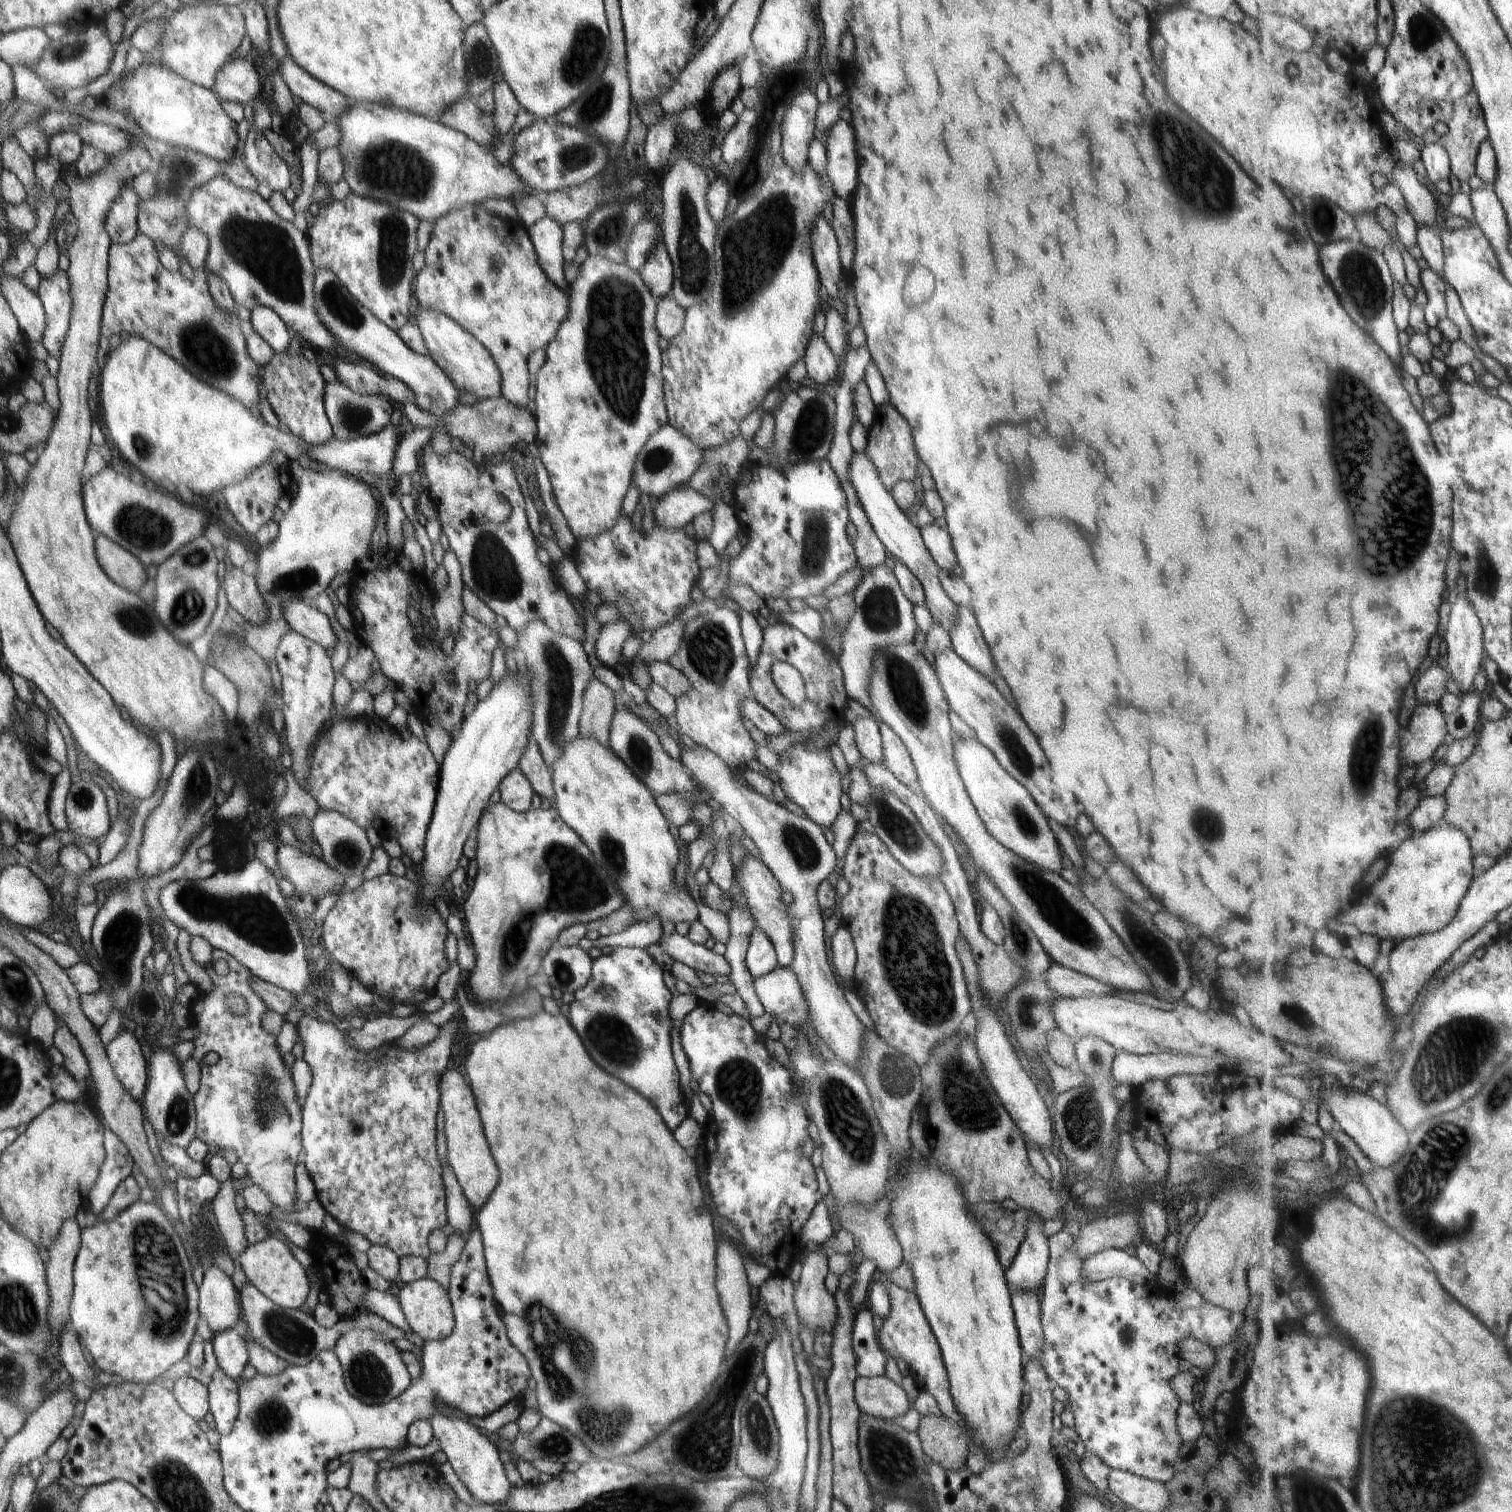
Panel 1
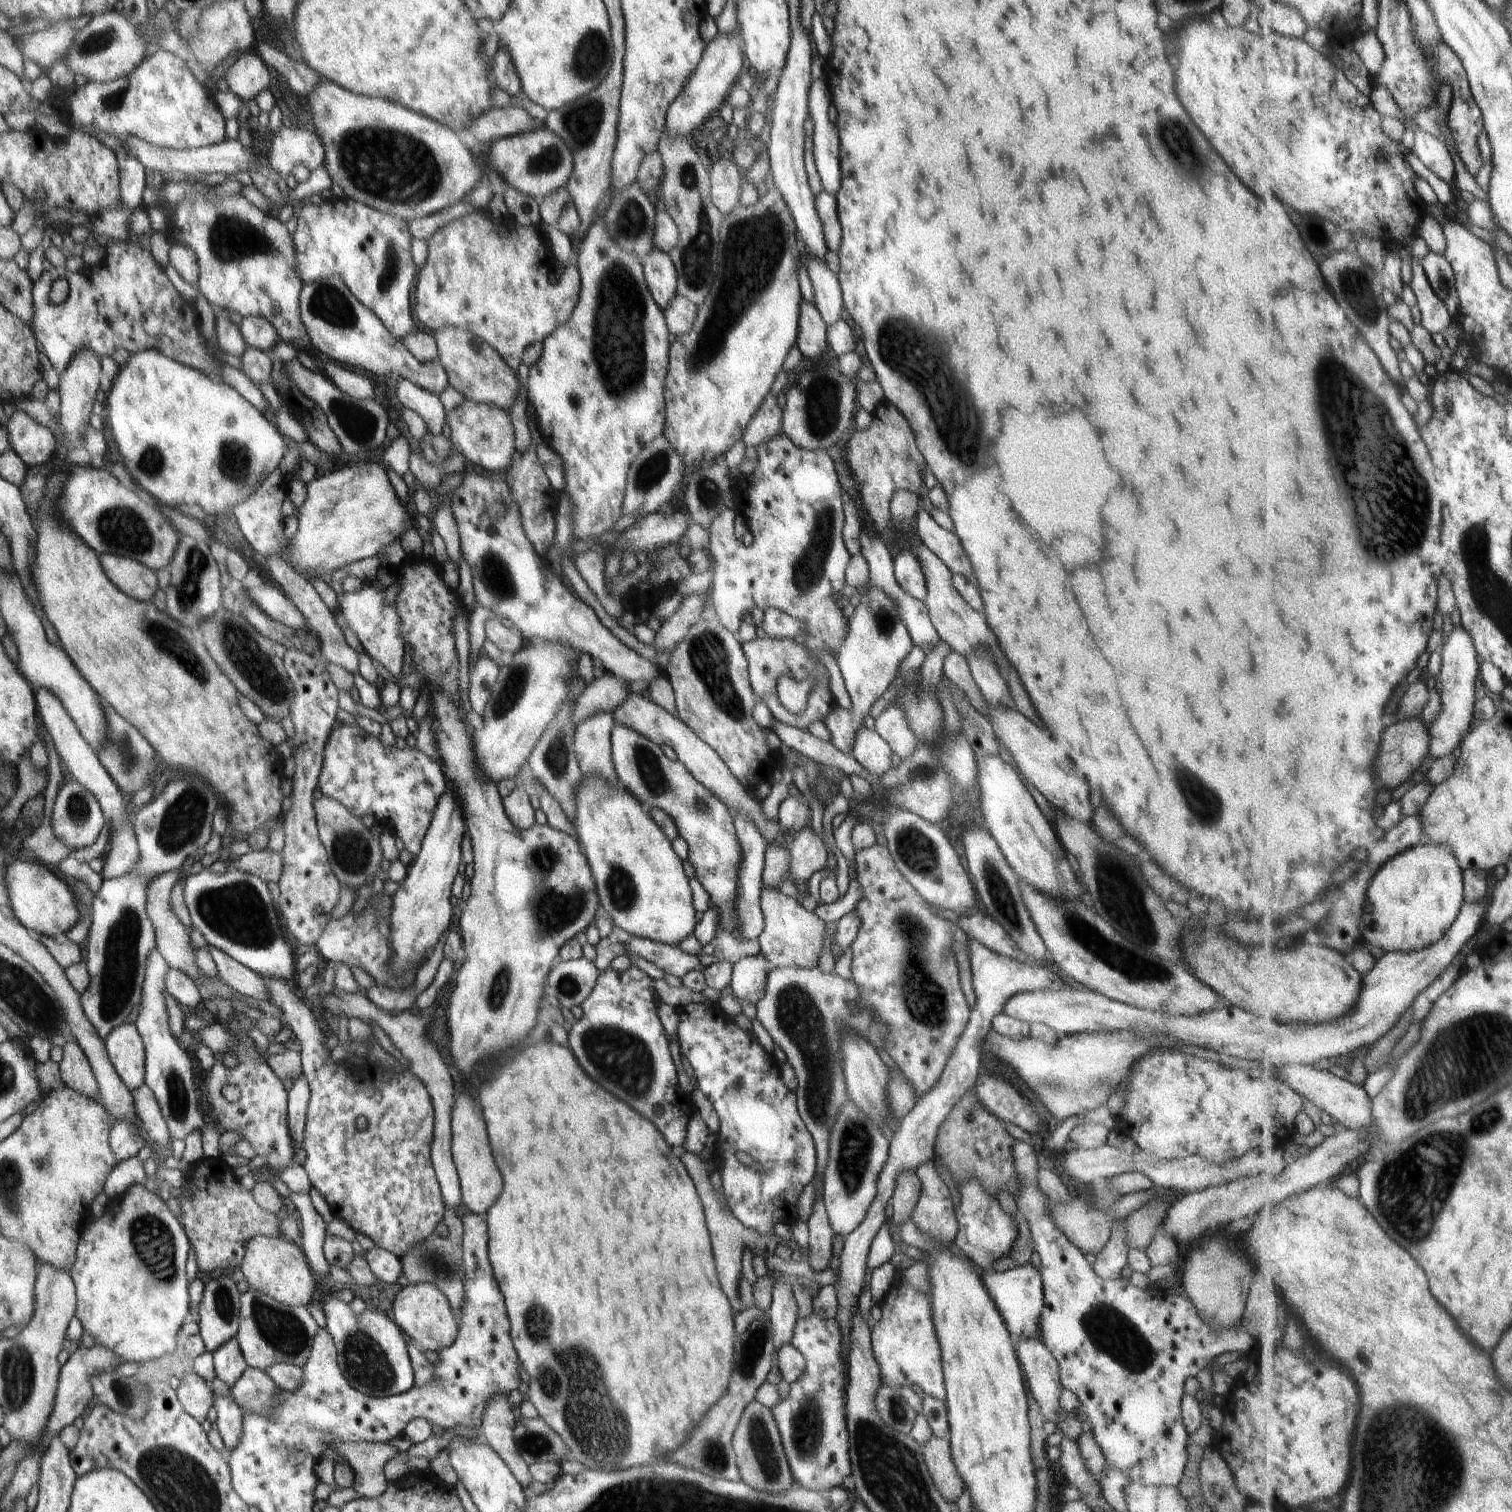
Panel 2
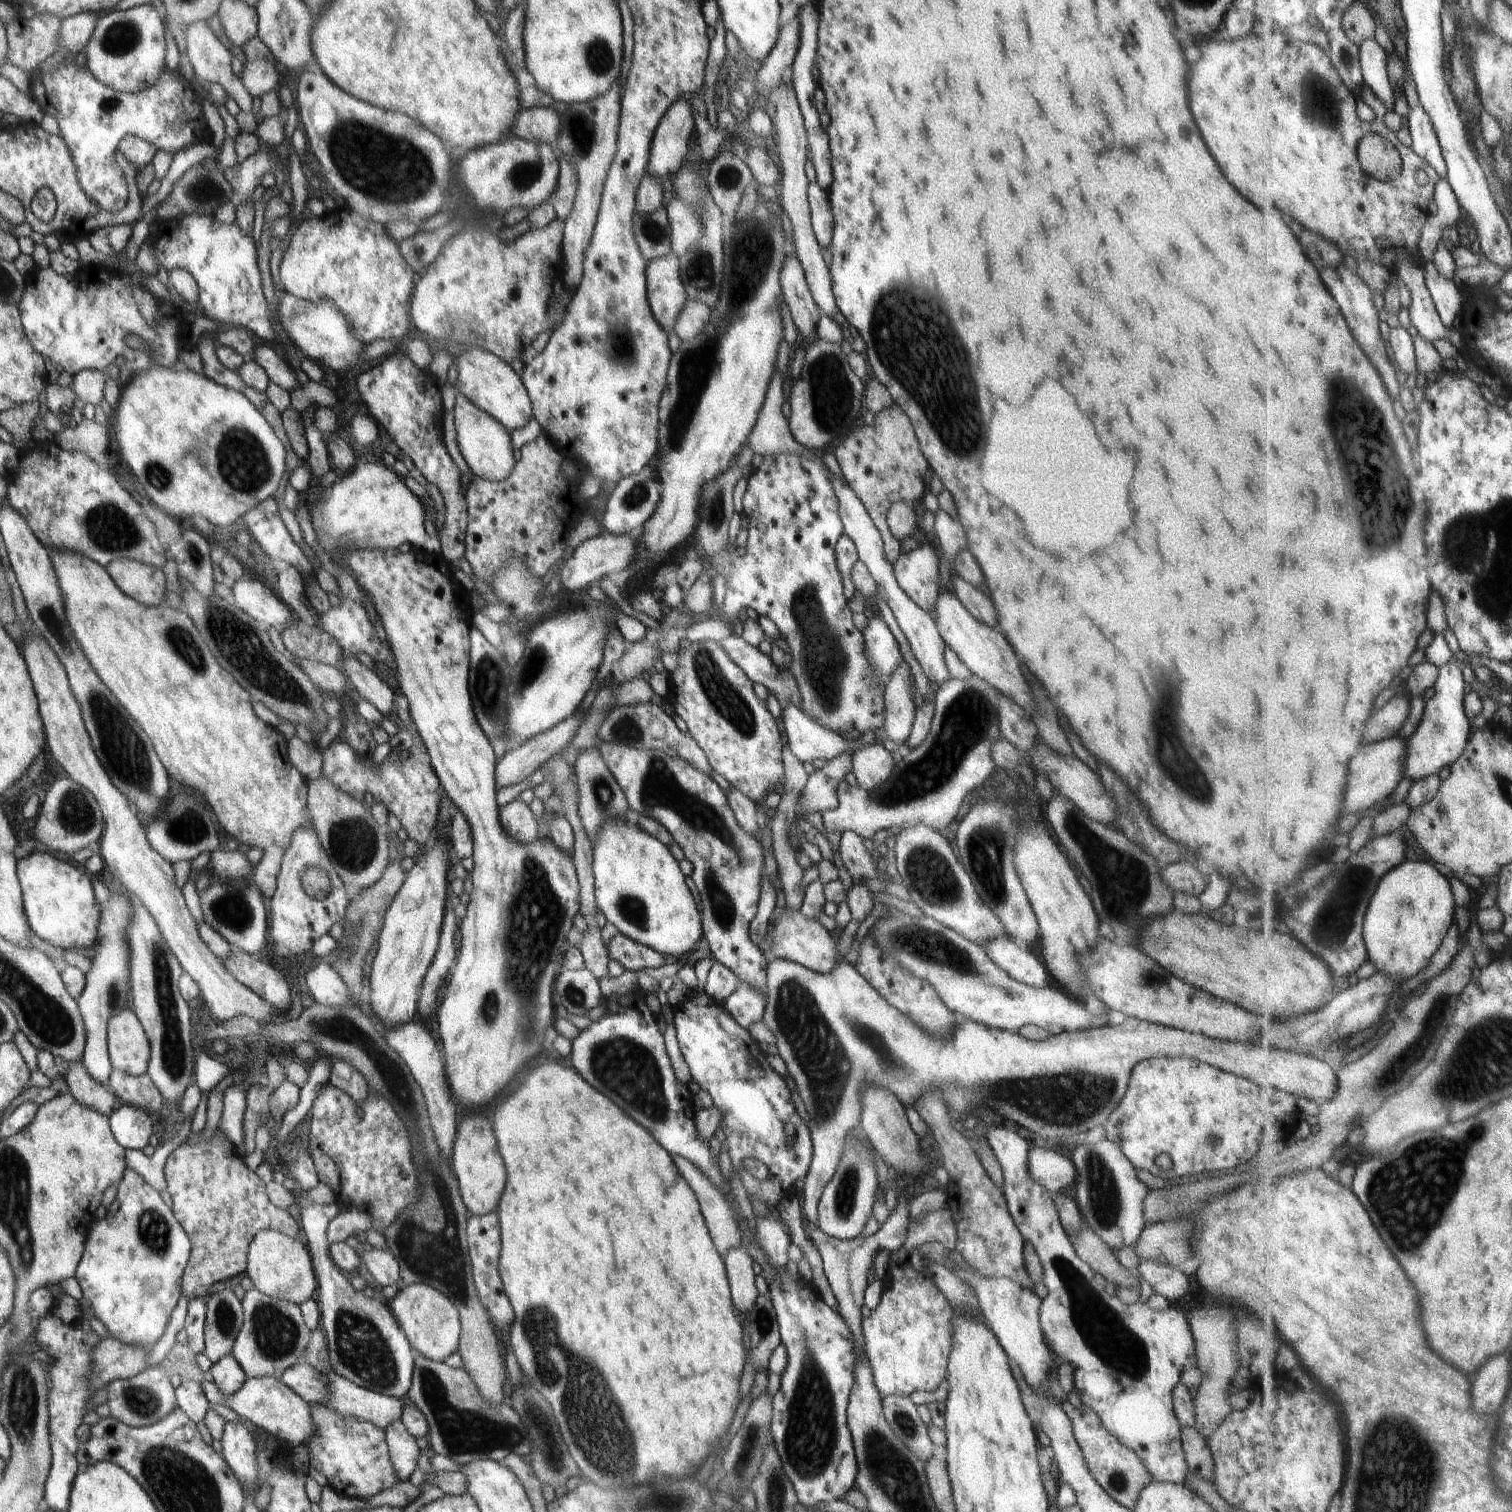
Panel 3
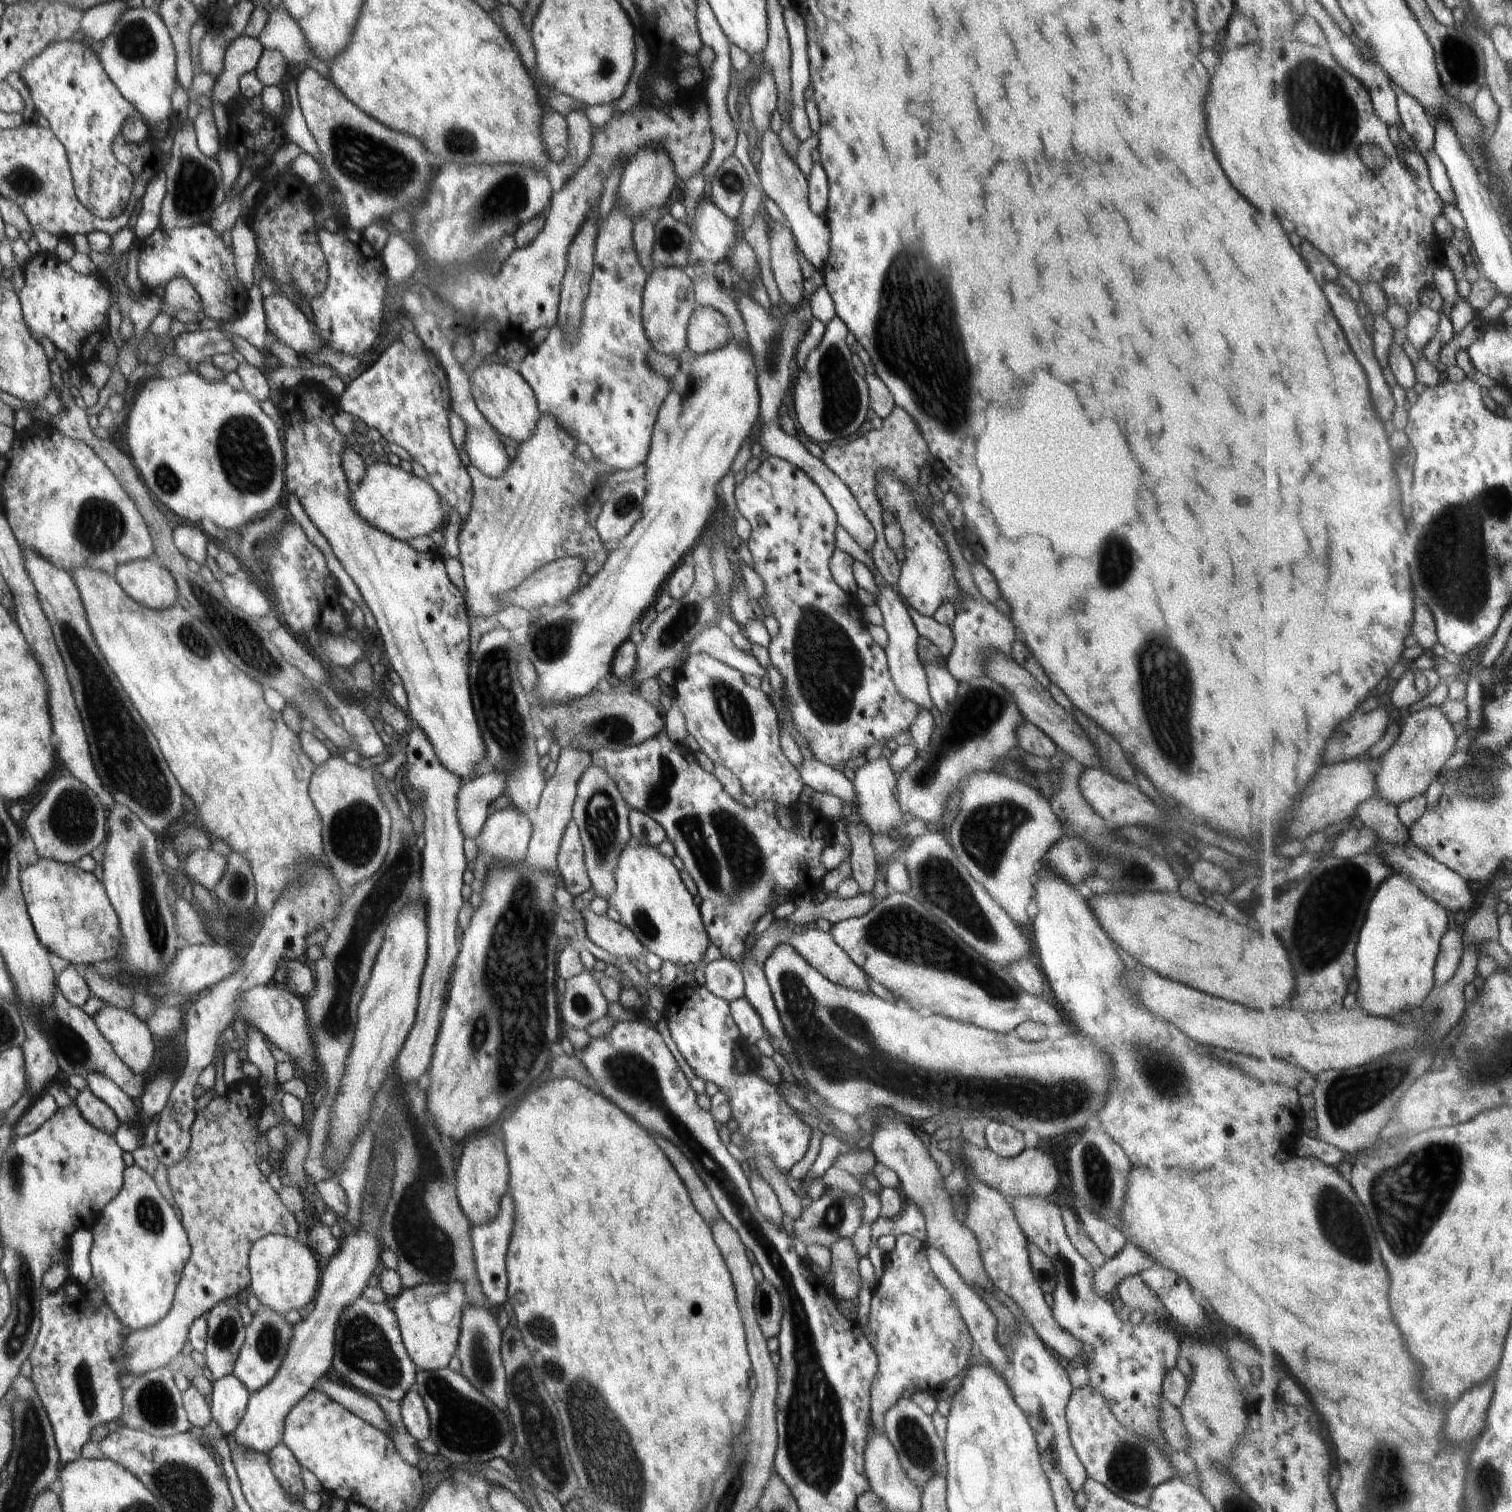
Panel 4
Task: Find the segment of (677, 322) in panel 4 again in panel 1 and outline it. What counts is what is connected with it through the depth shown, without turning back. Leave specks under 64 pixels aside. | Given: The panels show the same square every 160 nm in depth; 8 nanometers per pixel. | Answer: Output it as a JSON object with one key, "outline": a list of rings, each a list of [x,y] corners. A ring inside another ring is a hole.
{"outline":[[[663,242],[653,249],[639,273],[656,300],[670,296],[673,287],[673,264]]]}

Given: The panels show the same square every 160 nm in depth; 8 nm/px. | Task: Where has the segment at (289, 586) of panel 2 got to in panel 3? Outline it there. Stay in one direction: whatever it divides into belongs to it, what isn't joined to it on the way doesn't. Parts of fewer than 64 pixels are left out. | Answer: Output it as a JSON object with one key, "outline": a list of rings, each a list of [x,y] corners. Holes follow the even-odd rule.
{"outline":[[[344,653],[344,672],[350,683],[358,690],[358,694],[373,704],[385,717],[394,709],[393,690],[389,681],[366,667],[357,658],[347,657]]]}

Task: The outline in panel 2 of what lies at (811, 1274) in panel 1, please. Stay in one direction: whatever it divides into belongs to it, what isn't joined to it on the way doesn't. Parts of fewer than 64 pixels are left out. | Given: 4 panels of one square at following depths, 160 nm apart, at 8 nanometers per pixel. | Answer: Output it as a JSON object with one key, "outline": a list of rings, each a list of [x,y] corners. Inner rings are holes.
{"outline":[[[816,1188],[812,1214],[807,1225],[809,1230],[809,1264],[819,1275],[829,1266],[830,1256],[832,1256],[832,1238],[835,1237],[834,1231],[830,1226],[821,1190]]]}

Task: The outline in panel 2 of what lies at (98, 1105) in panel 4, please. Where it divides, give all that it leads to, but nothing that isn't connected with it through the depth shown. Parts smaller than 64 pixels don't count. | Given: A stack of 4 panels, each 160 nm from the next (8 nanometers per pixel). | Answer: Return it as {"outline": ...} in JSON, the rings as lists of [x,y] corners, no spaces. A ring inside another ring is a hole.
{"outline":[[[78,1043],[66,1044],[63,1060],[59,1063],[59,1073],[63,1086],[75,1090],[88,1098],[96,1098],[99,1086],[89,1060]]]}

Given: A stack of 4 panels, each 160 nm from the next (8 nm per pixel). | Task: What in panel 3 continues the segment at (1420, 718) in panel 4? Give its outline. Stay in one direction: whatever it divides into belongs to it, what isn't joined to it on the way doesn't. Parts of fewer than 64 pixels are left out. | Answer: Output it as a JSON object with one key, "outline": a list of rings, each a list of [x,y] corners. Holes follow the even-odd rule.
{"outline":[[[1452,660],[1441,668],[1439,681],[1435,686],[1435,697],[1427,704],[1416,734],[1407,741],[1406,775],[1414,781],[1440,774],[1446,766],[1452,767],[1471,744],[1471,738],[1478,724],[1467,713],[1468,692],[1470,692],[1469,685],[1460,666],[1456,666]]]}

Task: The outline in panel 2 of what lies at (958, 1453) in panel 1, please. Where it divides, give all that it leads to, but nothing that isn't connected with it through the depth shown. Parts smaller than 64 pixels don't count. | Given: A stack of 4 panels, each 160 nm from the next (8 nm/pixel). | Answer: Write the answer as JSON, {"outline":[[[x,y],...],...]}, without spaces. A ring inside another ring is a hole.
{"outline":[[[932,1436],[922,1447],[927,1469],[938,1492],[946,1502],[955,1505],[964,1494],[965,1484],[952,1462],[949,1442],[949,1437]]]}

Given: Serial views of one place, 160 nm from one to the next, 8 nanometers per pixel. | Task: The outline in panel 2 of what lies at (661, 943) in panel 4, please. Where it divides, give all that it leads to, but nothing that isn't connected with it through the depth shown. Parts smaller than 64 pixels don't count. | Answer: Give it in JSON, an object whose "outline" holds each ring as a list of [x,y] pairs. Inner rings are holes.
{"outline":[[[597,773],[592,775],[583,775],[583,781],[579,784],[576,793],[576,814],[575,822],[572,823],[576,829],[576,836],[581,843],[583,853],[586,855],[586,860],[590,865],[594,882],[597,890],[597,897],[599,898],[600,909],[604,910],[609,918],[612,920],[617,930],[622,930],[626,935],[634,937],[642,937],[643,939],[650,939],[657,943],[664,943],[673,947],[678,946],[685,938],[692,935],[697,925],[696,909],[693,903],[693,892],[689,885],[689,878],[686,877],[684,869],[682,868],[682,861],[672,849],[672,841],[664,834],[664,831],[652,820],[651,815],[646,807],[643,806],[638,799],[635,799],[622,784],[612,785],[608,783],[603,777]]]}

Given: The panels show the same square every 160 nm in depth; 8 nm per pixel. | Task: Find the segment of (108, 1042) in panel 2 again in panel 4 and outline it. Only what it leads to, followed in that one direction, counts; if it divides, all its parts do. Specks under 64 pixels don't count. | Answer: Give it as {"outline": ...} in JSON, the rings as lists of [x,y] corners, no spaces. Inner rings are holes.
{"outline":[[[107,1004],[93,1016],[93,1019],[98,1030],[112,1045],[116,1056],[120,1058],[134,1074],[143,1075],[144,1072],[150,1068],[152,1058],[154,1058],[154,1052],[156,1052],[156,1046],[154,1045],[153,1036],[148,1025],[142,1022],[134,1012]]]}

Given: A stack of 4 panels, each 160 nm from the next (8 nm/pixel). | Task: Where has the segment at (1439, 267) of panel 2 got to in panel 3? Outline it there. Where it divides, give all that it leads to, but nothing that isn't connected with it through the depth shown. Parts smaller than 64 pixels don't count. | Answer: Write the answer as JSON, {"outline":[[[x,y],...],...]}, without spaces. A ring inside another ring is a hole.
{"outline":[[[1434,261],[1429,262],[1425,269],[1427,285],[1440,311],[1442,320],[1447,328],[1454,329],[1454,323],[1460,320],[1464,294],[1452,279],[1439,271],[1438,265]]]}

